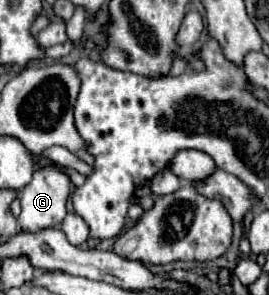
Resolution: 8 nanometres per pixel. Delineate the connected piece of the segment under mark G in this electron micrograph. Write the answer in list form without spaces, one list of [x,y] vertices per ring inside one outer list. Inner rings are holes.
[[[53,167],[35,171],[33,175],[35,175],[33,181],[21,191],[21,213],[17,217],[17,221],[25,233],[37,233],[37,231],[43,231],[49,227],[59,227],[63,217],[67,215],[65,203],[69,199],[69,187],[71,187],[69,177]]]

